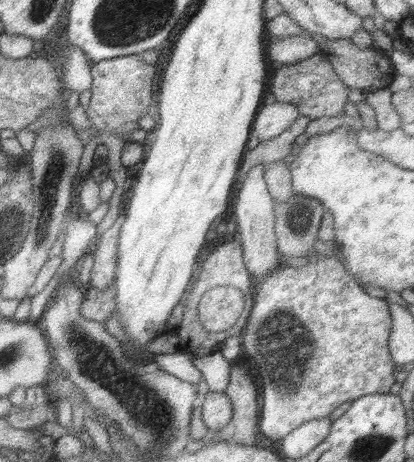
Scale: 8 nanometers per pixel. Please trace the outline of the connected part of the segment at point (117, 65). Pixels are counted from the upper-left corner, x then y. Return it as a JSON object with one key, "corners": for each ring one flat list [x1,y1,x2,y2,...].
{"corners":[[129,55,129,57,117,57,117,59,103,59,99,63,93,63,91,67,91,101,85,109,87,119,89,119,89,129,81,135,81,141,87,145,89,141,97,141,97,145,101,145,99,139,93,139,93,133,107,133,111,137,117,137,123,141,123,149,127,147,127,135,135,133,139,129,139,119,149,111,149,107,153,105,151,99,155,97,151,91,153,85,153,77,155,77,155,69,153,65,147,65,141,55]]}

